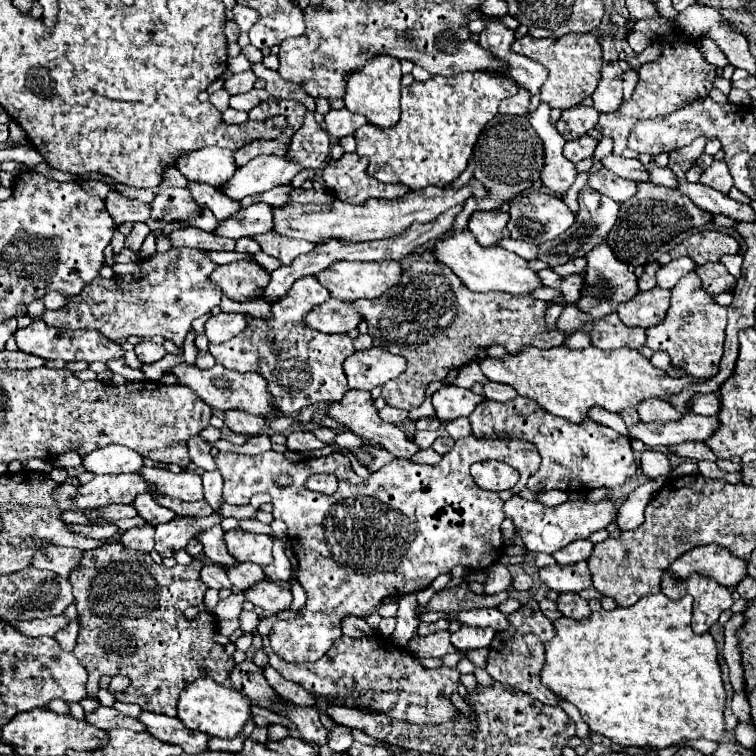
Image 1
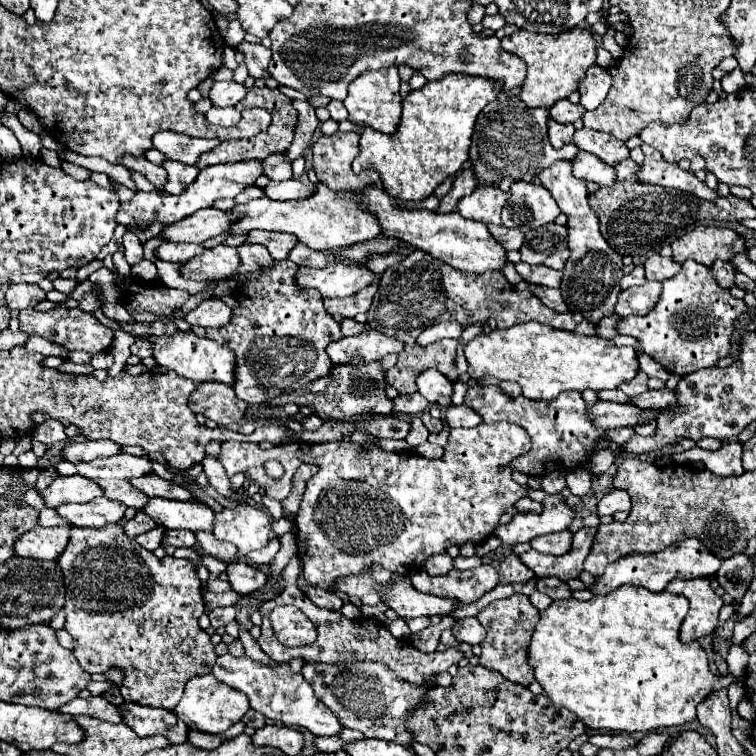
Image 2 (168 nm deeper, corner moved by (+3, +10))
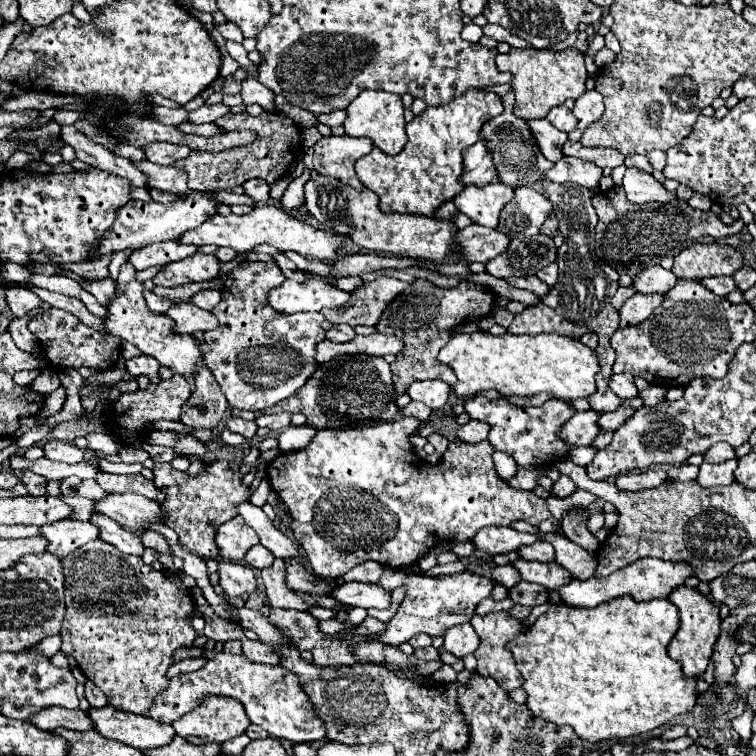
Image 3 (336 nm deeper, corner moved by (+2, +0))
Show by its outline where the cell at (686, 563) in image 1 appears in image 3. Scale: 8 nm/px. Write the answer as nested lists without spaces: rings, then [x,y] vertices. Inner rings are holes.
[[[640,558],[616,572],[612,572],[606,578],[588,578],[586,582],[580,580],[572,580],[570,584],[566,584],[566,588],[560,588],[560,598],[562,602],[570,604],[570,606],[580,606],[580,608],[590,608],[590,606],[598,606],[602,602],[614,600],[618,596],[630,594],[636,600],[654,600],[654,598],[668,598],[668,594],[678,588],[680,584],[684,584],[690,576],[694,576],[694,568],[686,562],[666,562],[666,560],[658,560],[658,558]]]

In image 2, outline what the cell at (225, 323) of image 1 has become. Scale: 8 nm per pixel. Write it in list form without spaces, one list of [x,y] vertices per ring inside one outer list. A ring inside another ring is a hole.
[[[209,298],[209,300],[203,300],[199,306],[195,306],[191,312],[187,312],[185,314],[185,320],[191,326],[223,328],[231,320],[231,308],[225,306],[221,300]]]

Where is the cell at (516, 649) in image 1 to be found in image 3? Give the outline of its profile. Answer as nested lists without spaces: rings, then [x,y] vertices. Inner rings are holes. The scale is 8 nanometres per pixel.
[[[492,612],[492,614],[486,614],[486,616],[474,616],[472,620],[470,620],[470,624],[472,624],[472,628],[476,630],[476,634],[480,636],[480,646],[478,646],[478,650],[474,652],[474,656],[476,656],[476,660],[478,660],[478,674],[482,674],[482,676],[490,676],[490,678],[494,678],[504,690],[508,690],[508,692],[512,692],[512,690],[516,690],[516,688],[522,688],[524,686],[524,680],[522,680],[522,674],[518,672],[518,668],[516,668],[516,664],[514,664],[514,658],[512,658],[512,654],[510,654],[510,650],[506,648],[508,646],[508,642],[512,642],[516,636],[520,636],[520,634],[524,634],[526,630],[528,630],[528,626],[522,622],[522,620],[518,620],[518,618],[514,618],[514,616],[510,616],[510,612]]]

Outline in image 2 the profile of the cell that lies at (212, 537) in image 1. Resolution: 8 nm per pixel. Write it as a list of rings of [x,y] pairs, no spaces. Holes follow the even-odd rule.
[[[149,498],[149,506],[145,506],[145,512],[147,516],[151,516],[159,526],[165,526],[165,528],[185,528],[185,530],[213,530],[213,518],[215,518],[215,512],[201,504],[201,502],[177,502],[177,500],[165,500],[165,498]]]

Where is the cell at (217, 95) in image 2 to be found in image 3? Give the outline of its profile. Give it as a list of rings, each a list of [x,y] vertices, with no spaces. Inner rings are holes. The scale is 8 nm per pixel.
[[[204,104],[204,106],[200,106],[198,110],[194,110],[194,112],[190,112],[190,122],[194,122],[194,124],[204,124],[204,122],[216,122],[218,118],[222,118],[222,116],[226,116],[230,112],[230,106],[226,106],[226,104],[212,104],[212,106],[208,106],[208,104]]]

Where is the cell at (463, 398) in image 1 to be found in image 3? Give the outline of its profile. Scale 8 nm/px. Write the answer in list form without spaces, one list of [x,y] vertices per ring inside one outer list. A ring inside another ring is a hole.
[[[424,380],[424,382],[410,384],[408,396],[412,400],[424,402],[432,410],[442,410],[448,402],[450,392],[452,392],[452,388],[446,386],[442,380]]]

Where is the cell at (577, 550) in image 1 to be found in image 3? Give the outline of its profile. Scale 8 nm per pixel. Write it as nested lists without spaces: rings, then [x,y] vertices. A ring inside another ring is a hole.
[[[540,540],[540,542],[534,542],[530,546],[522,546],[518,550],[520,558],[524,560],[536,560],[536,562],[554,562],[554,548],[552,544]]]

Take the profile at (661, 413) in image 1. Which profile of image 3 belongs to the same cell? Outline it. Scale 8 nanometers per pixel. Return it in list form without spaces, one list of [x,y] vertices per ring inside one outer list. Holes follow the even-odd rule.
[[[612,374],[610,388],[622,400],[630,400],[630,398],[636,398],[638,396],[638,388],[634,384],[634,376],[630,376],[630,374]]]

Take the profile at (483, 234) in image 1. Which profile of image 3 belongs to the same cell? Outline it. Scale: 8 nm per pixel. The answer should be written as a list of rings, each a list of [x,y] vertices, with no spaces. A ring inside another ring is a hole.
[[[492,182],[486,184],[486,188],[464,188],[454,198],[454,204],[474,224],[496,228],[500,210],[512,200],[512,196],[514,190],[510,190],[502,182]]]

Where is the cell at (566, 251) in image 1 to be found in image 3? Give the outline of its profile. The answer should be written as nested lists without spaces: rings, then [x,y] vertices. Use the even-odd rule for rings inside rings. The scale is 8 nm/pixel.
[[[546,234],[528,236],[526,240],[512,240],[506,256],[486,262],[486,272],[496,278],[532,276],[556,260],[558,248]]]

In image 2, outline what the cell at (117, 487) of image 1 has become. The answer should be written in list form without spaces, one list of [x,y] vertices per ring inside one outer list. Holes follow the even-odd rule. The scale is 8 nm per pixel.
[[[79,474],[73,476],[57,476],[51,486],[39,492],[47,508],[57,508],[67,502],[91,502],[93,498],[103,496],[103,490],[89,478]]]

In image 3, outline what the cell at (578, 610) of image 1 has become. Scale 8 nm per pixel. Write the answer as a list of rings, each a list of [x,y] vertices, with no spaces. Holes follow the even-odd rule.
[[[518,582],[514,588],[510,588],[510,598],[516,602],[516,604],[522,604],[522,606],[540,606],[544,602],[548,602],[548,590],[542,588],[540,584],[530,584],[530,582]]]

